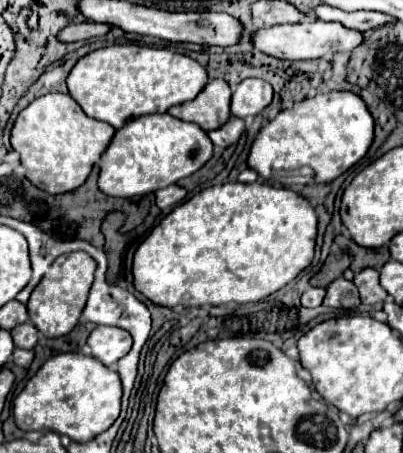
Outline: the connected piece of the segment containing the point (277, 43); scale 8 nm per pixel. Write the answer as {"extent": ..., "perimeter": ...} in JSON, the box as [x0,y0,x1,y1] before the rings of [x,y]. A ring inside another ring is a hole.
{"extent":[254,21,364,61],"perimeter":[[[302,21],[302,23],[294,23],[294,25],[264,27],[254,35],[254,47],[258,51],[272,55],[276,59],[288,59],[288,61],[318,59],[328,53],[352,51],[362,43],[364,43],[364,35],[360,31],[350,31],[346,27],[340,27],[338,23],[326,23],[326,21]]]}

